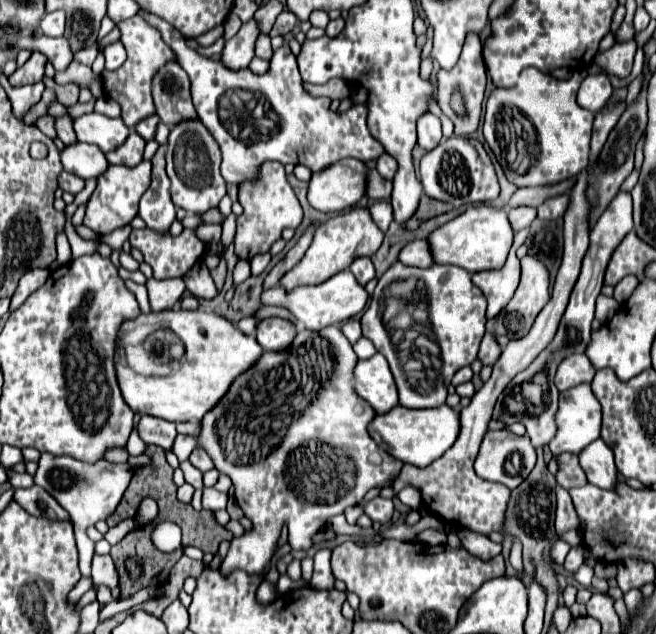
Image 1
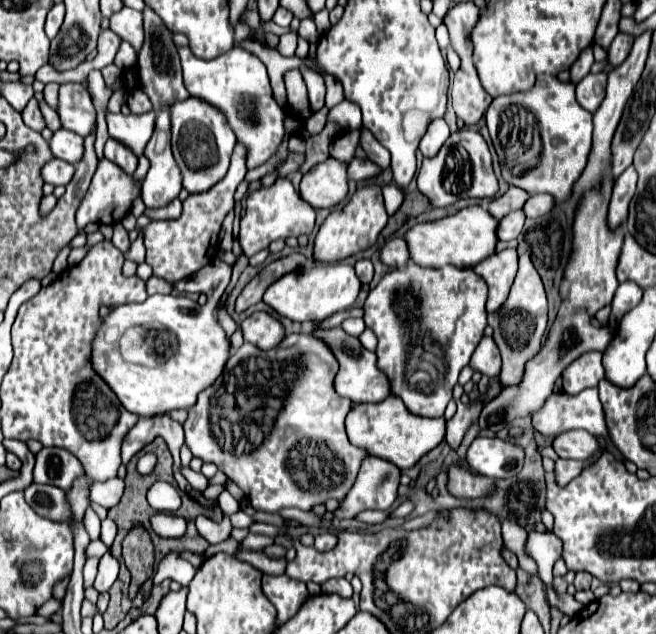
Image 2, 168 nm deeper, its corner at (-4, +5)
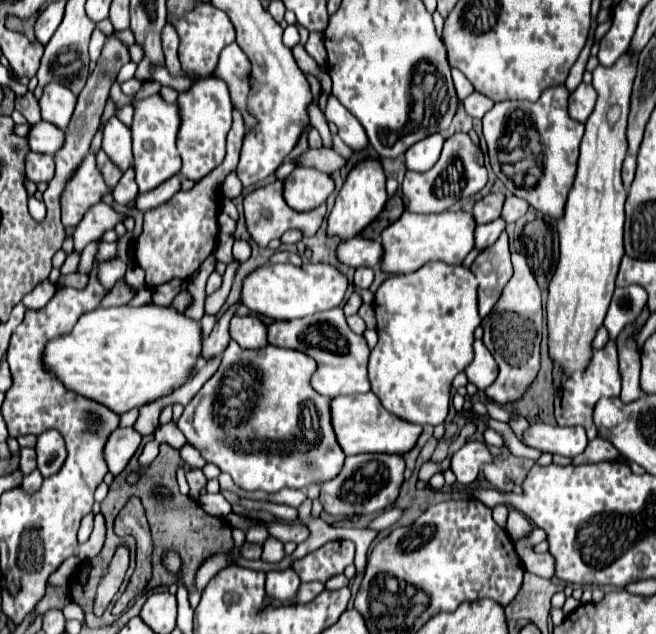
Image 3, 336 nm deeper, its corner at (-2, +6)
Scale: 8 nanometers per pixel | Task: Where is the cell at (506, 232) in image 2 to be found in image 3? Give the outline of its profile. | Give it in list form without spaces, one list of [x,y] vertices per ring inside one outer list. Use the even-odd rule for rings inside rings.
[[[493,220],[491,224],[477,226],[475,228],[475,248],[483,250],[483,248],[491,246],[499,238],[499,232],[503,232],[503,230],[505,230],[503,220]]]

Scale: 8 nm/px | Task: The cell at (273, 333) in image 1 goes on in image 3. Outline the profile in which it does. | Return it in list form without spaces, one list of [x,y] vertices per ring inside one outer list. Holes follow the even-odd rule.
[[[233,316],[229,324],[229,334],[231,340],[247,350],[267,346],[267,326],[257,316]]]

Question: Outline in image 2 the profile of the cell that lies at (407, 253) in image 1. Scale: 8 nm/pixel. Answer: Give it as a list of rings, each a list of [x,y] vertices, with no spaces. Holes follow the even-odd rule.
[[[393,237],[387,241],[387,245],[381,249],[381,261],[385,265],[391,265],[391,267],[405,267],[411,257],[409,257],[409,247],[407,247],[407,241],[403,237]]]

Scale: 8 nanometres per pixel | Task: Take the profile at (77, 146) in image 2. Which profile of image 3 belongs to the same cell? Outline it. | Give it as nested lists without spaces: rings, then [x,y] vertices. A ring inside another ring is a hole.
[[[37,122],[29,128],[27,142],[33,152],[55,154],[59,144],[63,144],[63,130],[55,128],[51,122]]]

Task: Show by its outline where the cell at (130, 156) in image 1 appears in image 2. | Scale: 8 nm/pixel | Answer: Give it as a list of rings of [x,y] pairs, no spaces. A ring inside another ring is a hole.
[[[107,139],[105,143],[105,157],[117,165],[121,165],[121,169],[125,169],[127,173],[133,173],[137,169],[137,155],[127,147],[123,145],[121,141],[117,139]]]

